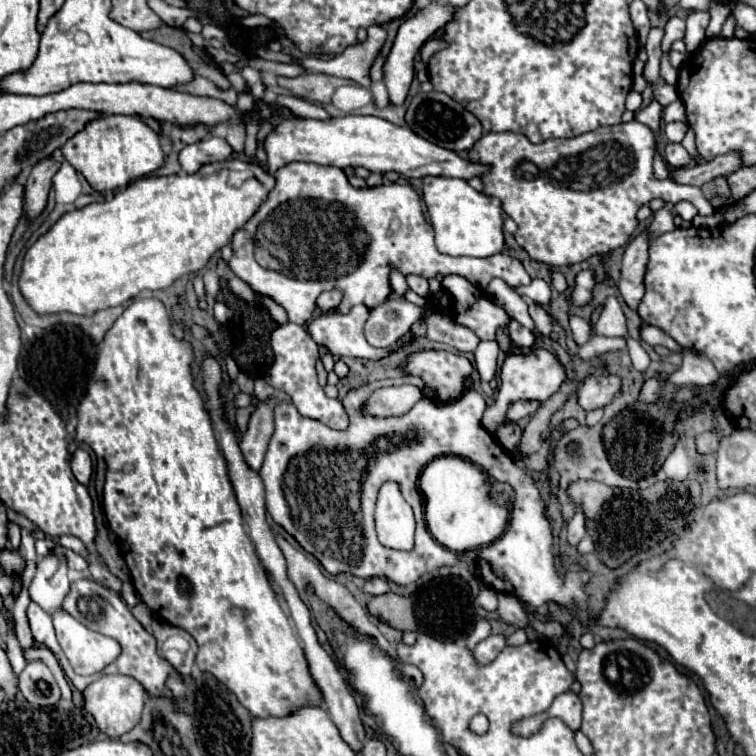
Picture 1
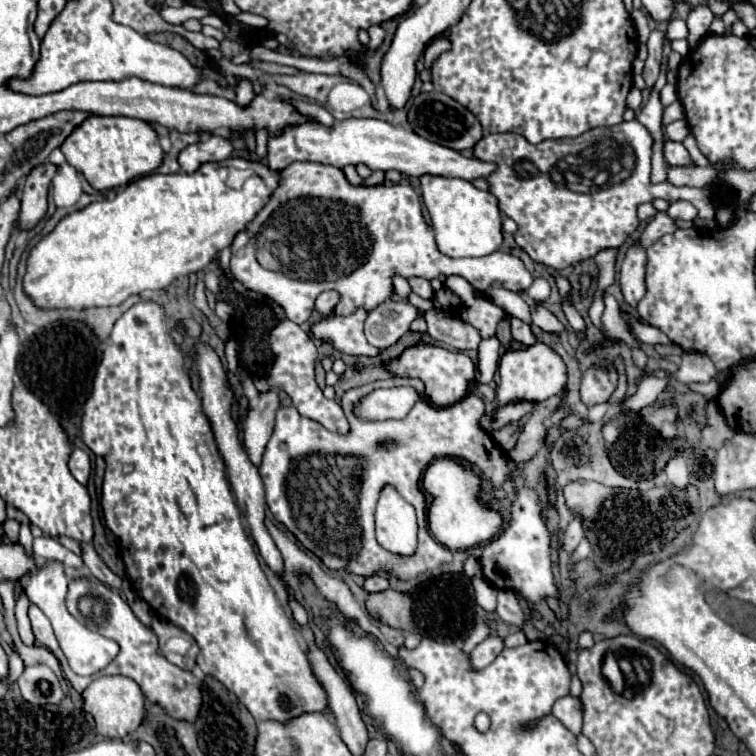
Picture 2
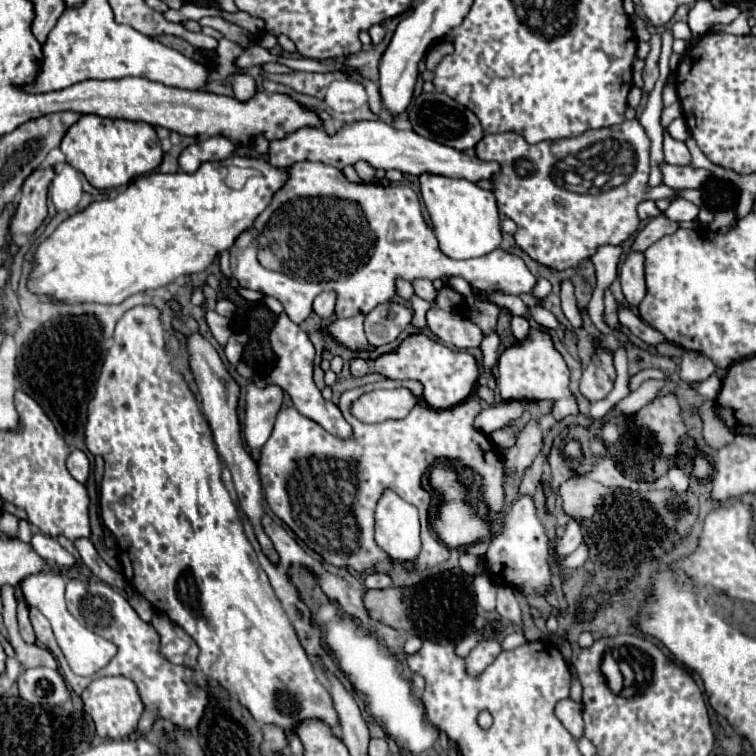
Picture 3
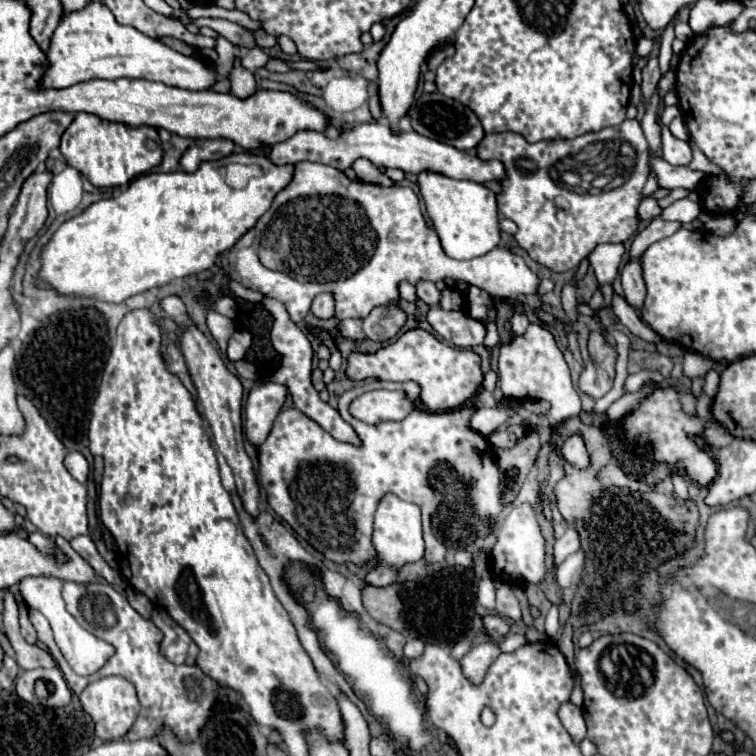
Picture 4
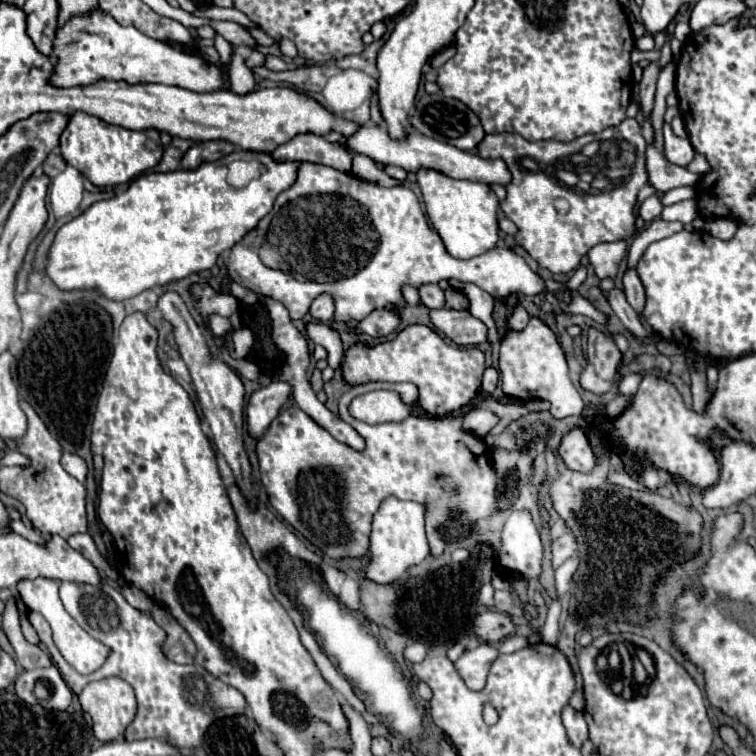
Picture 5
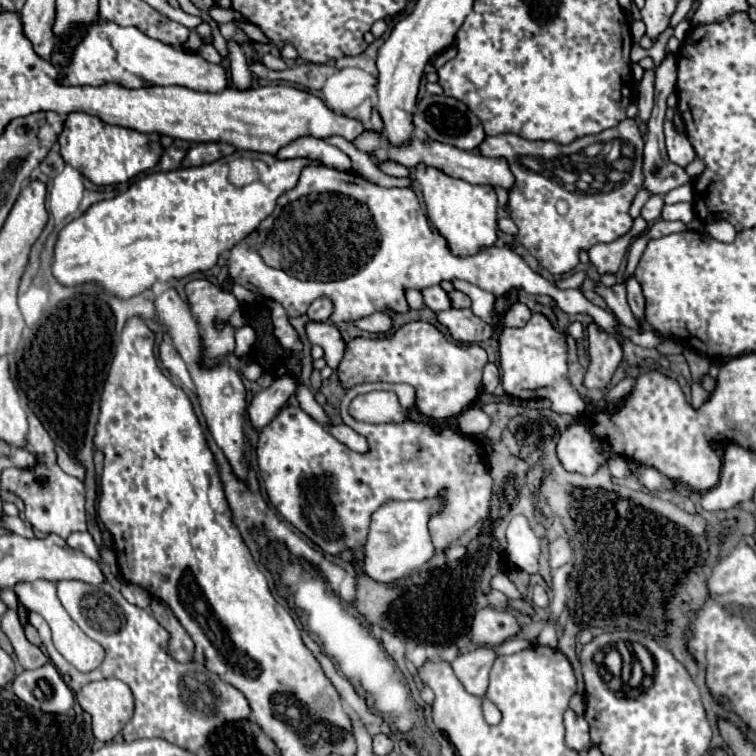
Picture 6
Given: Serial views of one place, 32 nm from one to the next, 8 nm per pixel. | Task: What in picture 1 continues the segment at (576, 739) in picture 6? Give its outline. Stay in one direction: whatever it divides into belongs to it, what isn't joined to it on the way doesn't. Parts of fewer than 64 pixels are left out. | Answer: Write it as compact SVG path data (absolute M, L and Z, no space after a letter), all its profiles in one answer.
M572 692L560 694L554 700L554 704L550 706L548 714L560 718L572 732L576 732L576 730L580 730L580 722L582 722L582 702Z

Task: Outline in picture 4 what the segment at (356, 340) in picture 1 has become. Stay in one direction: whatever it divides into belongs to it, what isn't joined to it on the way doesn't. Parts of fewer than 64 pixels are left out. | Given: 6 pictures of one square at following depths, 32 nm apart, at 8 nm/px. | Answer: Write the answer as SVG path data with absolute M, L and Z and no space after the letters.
M342 320L340 322L340 334L342 336L348 336L348 338L354 338L354 340L364 338L362 322L360 320Z

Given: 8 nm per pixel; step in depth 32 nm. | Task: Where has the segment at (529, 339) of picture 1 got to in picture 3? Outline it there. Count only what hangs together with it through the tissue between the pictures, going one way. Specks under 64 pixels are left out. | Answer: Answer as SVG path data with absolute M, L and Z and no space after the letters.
M512 316L512 334L516 340L526 340L528 330L530 330L530 324L524 316Z

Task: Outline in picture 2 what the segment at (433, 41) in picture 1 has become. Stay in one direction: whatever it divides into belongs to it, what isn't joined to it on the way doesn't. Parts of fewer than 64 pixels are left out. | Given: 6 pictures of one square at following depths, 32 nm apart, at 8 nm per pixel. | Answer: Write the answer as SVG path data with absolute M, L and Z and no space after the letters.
M445 37L435 38L433 43L430 42L428 46L426 46L426 50L424 51L424 65L430 70L432 68L433 62L443 53L451 49L450 41Z

